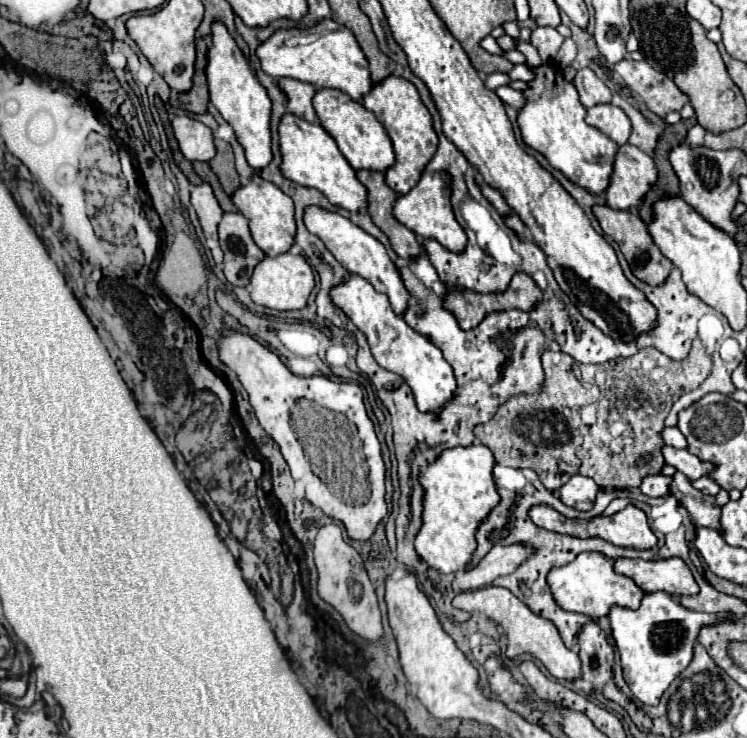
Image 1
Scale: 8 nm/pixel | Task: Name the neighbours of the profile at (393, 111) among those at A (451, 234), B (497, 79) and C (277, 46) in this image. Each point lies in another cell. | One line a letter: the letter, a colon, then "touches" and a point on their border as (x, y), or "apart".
A: touches (414, 185)
B: apart
C: touches (368, 93)

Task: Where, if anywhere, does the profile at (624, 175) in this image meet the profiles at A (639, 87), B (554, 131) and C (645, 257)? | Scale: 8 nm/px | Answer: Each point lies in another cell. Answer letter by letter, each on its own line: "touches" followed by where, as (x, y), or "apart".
A: apart
B: touches (613, 169)
C: touches (620, 210)

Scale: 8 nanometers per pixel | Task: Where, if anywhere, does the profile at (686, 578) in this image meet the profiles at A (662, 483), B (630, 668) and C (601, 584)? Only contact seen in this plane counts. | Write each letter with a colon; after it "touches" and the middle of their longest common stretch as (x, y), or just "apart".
A: apart
B: touches (664, 592)
C: touches (628, 578)

